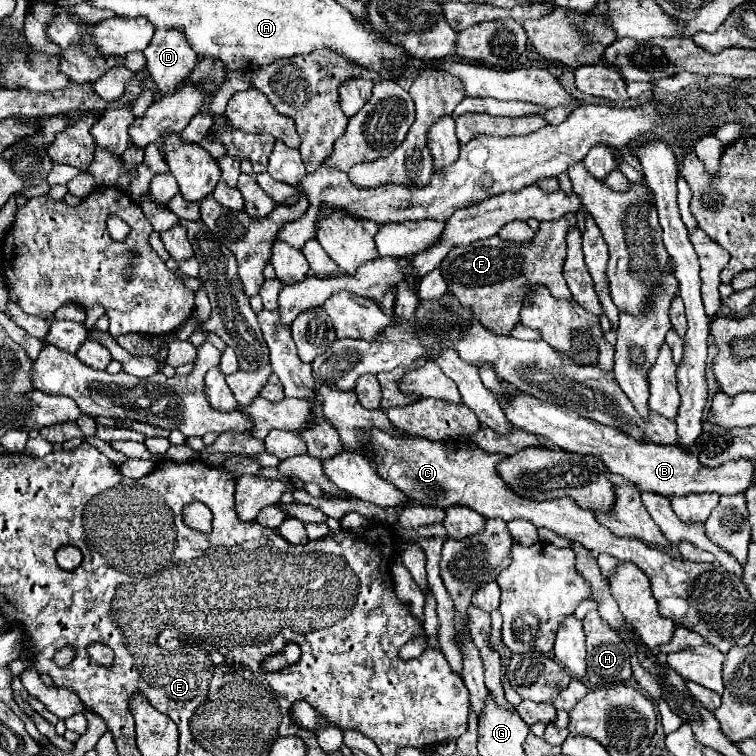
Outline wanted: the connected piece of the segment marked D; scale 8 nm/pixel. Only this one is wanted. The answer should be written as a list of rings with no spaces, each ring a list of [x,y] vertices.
[[[175,29],[155,31],[143,53],[147,57],[147,71],[155,83],[157,97],[173,93],[197,65],[197,53],[189,47],[185,35]]]

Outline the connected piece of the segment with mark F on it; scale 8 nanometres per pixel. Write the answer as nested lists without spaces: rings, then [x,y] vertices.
[[[575,213],[563,215],[563,219],[543,221],[529,245],[501,241],[495,235],[467,247],[459,247],[459,255],[455,255],[455,259],[443,259],[443,279],[463,307],[479,315],[479,323],[483,323],[483,327],[491,329],[493,335],[511,337],[511,331],[519,323],[521,301],[533,283],[547,283],[551,295],[557,299],[571,299],[571,291],[563,279],[563,259],[567,251],[565,239],[573,227],[577,227]]]

